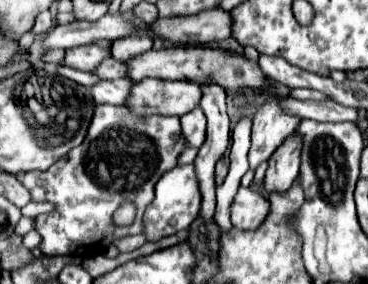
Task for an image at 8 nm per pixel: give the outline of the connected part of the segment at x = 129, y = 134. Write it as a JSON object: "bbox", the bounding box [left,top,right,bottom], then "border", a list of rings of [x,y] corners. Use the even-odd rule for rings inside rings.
{"bbox":[19,106,187,258],"border":[[[95,106],[93,120],[89,124],[89,132],[85,140],[77,148],[73,148],[69,156],[63,156],[61,160],[57,160],[57,164],[53,164],[53,168],[45,172],[25,172],[19,176],[35,202],[47,200],[55,204],[53,212],[41,214],[35,218],[37,232],[43,236],[43,242],[39,248],[49,256],[61,254],[61,256],[89,258],[89,256],[105,254],[105,250],[113,244],[113,240],[119,240],[129,234],[139,234],[143,230],[145,206],[153,200],[155,174],[159,180],[167,170],[171,170],[177,164],[185,144],[187,140],[181,134],[181,124],[177,116],[139,118],[139,116],[133,116],[131,112],[125,112],[123,106]],[[123,200],[131,200],[137,206],[137,220],[131,228],[117,228],[111,222],[113,212],[119,208]]]}

